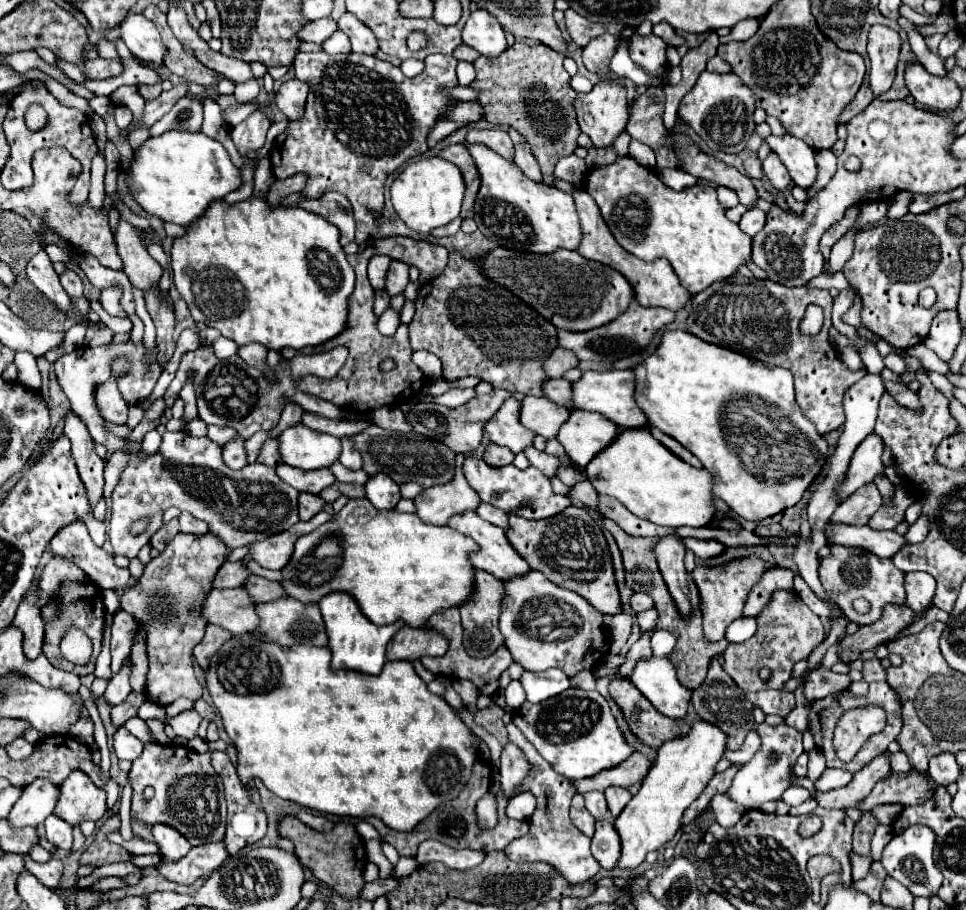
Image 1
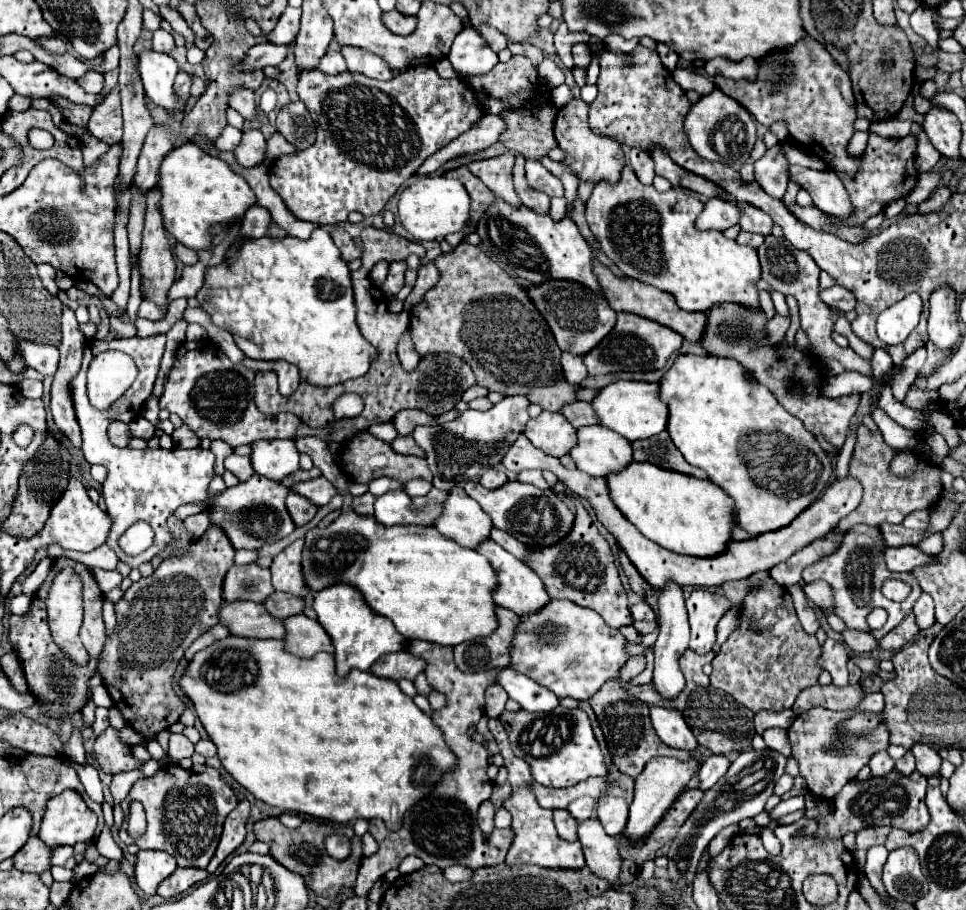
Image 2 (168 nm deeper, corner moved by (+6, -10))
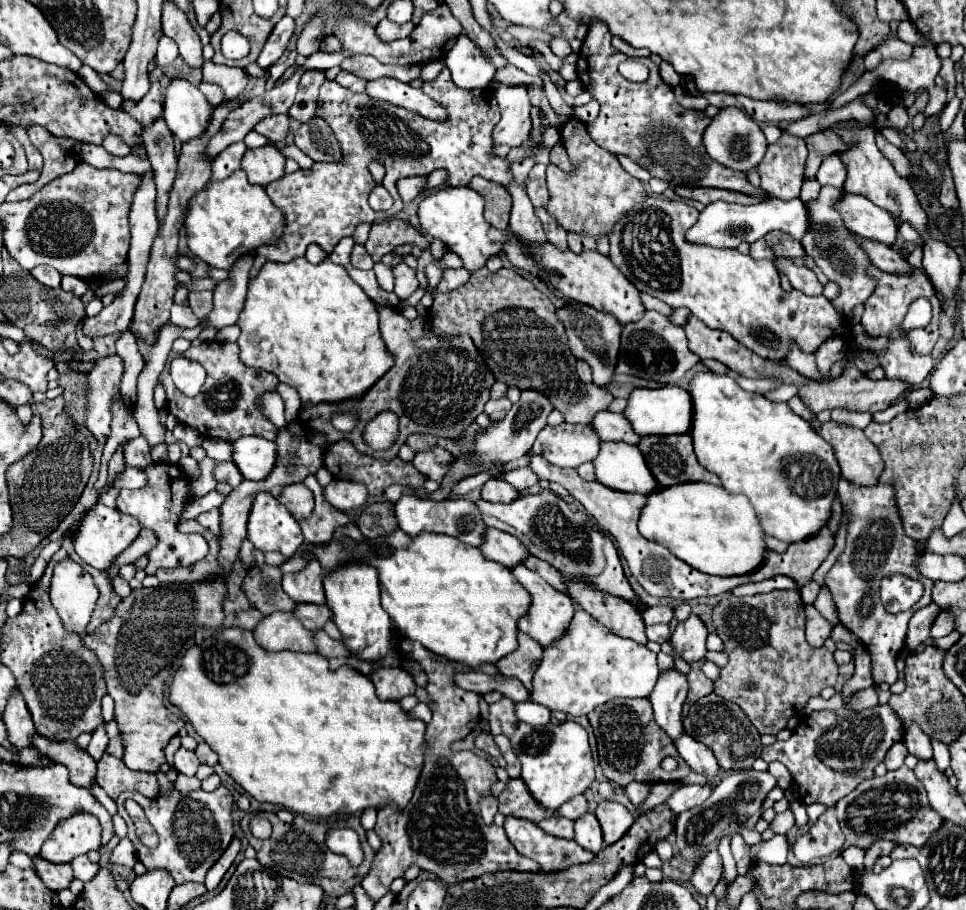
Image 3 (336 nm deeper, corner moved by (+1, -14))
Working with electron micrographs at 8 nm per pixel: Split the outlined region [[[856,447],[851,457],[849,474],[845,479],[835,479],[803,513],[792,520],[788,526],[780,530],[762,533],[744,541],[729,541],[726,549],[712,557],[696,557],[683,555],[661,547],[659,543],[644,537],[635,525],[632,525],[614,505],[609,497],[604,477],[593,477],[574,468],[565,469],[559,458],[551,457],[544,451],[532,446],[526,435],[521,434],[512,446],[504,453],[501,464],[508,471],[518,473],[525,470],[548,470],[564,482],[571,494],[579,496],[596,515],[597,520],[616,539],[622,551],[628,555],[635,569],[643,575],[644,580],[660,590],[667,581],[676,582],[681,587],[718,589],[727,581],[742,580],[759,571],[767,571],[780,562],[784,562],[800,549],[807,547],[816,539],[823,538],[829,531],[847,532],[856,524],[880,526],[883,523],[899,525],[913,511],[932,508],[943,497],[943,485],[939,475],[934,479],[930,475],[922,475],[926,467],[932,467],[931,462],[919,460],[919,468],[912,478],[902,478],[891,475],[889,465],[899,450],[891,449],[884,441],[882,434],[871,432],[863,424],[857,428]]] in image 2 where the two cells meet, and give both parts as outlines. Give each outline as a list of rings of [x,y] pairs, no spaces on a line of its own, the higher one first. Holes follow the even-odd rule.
[[[863,424],[857,429],[856,447],[854,447],[854,454],[849,464],[849,475],[856,478],[863,486],[863,496],[861,496],[861,503],[856,506],[855,511],[851,511],[847,517],[838,522],[835,531],[845,533],[856,524],[880,526],[883,523],[888,523],[899,525],[913,511],[932,508],[943,497],[943,485],[940,483],[939,475],[935,475],[935,483],[930,475],[922,475],[926,467],[932,467],[931,462],[918,459],[919,468],[912,478],[891,475],[889,465],[899,450],[888,447],[879,431],[873,433]]]
[[[521,434],[515,439],[512,446],[504,453],[501,464],[508,471],[518,473],[525,470],[548,470],[552,471],[558,477],[558,480],[564,482],[571,494],[579,496],[596,515],[597,520],[616,539],[622,551],[628,555],[635,569],[643,575],[644,580],[654,588],[660,590],[667,581],[676,582],[681,587],[718,589],[727,581],[742,580],[759,571],[767,571],[780,562],[784,562],[791,555],[794,555],[800,549],[807,547],[816,539],[823,538],[829,531],[835,530],[838,522],[847,517],[851,511],[855,511],[856,506],[861,503],[863,496],[863,486],[860,482],[846,475],[845,479],[835,479],[831,485],[823,491],[816,501],[814,501],[803,513],[800,513],[796,519],[792,520],[788,526],[780,530],[762,533],[751,539],[744,541],[729,541],[726,549],[712,557],[696,557],[693,555],[683,555],[661,547],[659,543],[650,541],[644,537],[635,525],[632,525],[614,505],[609,497],[608,488],[604,477],[593,477],[574,468],[565,469],[560,464],[559,458],[551,457],[544,451],[532,446],[526,435]]]

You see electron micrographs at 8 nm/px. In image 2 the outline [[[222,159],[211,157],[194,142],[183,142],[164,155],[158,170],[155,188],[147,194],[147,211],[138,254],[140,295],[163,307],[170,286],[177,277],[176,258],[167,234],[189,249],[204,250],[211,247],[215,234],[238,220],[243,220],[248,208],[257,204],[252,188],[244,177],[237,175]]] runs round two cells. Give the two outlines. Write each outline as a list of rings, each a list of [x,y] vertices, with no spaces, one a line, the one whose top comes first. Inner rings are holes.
[[[183,142],[164,155],[158,170],[155,190],[159,191],[159,211],[167,234],[189,249],[211,247],[215,234],[238,220],[257,204],[252,188],[222,159],[211,157],[194,142]]]
[[[151,190],[147,194],[147,211],[145,211],[145,222],[142,230],[141,248],[138,254],[138,266],[140,270],[140,295],[144,301],[151,301],[156,306],[163,307],[167,302],[170,286],[177,277],[176,258],[173,249],[169,245],[167,232],[163,225],[159,211],[160,195],[158,190]]]

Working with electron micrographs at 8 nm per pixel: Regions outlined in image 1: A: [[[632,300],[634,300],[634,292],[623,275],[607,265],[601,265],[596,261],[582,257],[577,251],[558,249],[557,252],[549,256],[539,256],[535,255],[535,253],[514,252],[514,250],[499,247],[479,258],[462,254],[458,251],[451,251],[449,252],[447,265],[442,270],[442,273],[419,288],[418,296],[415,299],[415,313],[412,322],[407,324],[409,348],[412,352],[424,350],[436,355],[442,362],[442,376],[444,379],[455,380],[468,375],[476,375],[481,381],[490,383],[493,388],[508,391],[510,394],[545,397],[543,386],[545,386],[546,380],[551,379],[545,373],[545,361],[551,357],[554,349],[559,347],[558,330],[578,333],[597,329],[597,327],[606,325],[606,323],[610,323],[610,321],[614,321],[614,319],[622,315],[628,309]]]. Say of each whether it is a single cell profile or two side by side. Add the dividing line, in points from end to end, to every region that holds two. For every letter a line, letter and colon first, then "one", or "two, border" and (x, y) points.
A: two, border (477, 258), (476, 260), (483, 272), (489, 278), (511, 290), (546, 318), (557, 330)

